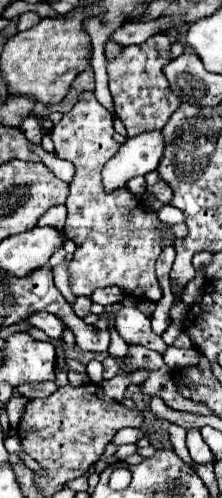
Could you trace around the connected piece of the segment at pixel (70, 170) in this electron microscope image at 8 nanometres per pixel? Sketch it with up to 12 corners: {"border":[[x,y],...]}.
{"border":[[30,142],[30,148],[55,176],[72,181],[74,165],[44,152],[40,144]]}

